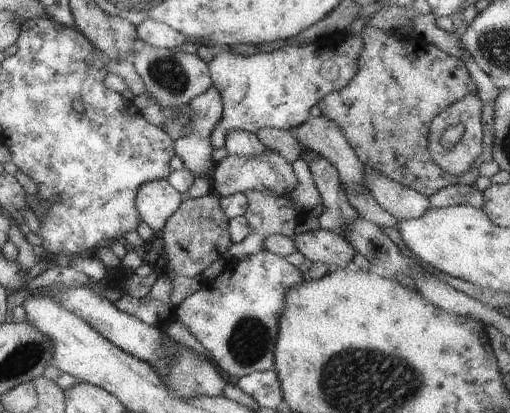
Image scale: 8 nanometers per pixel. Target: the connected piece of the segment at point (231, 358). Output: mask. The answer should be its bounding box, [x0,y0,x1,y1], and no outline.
[173,250,305,379]

